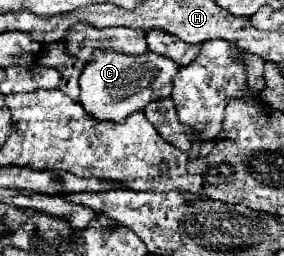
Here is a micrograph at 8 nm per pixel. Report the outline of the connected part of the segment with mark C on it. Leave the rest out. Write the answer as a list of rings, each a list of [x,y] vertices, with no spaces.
[[[96,51],[86,63],[80,75],[80,97],[78,103],[88,115],[98,121],[122,123],[134,111],[144,109],[150,101],[170,97],[172,77],[178,73],[178,65],[168,57],[146,51],[142,55],[122,55],[112,51]]]

